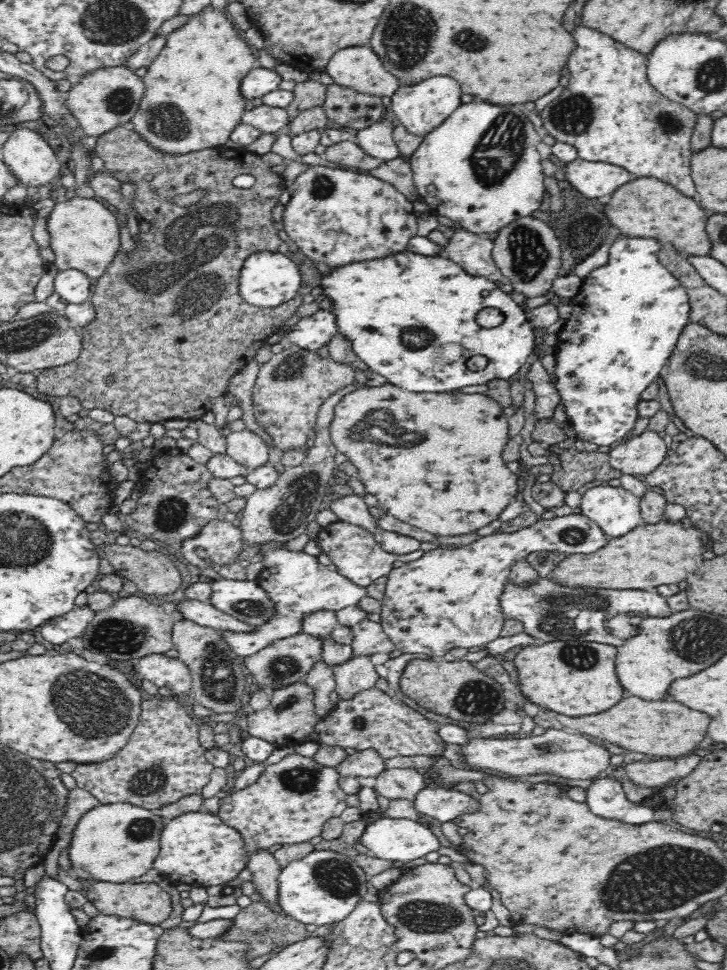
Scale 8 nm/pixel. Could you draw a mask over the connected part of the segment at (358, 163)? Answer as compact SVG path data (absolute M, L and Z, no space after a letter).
M354 140L344 141L332 146L320 148L319 152L324 160L361 170L372 170L380 166L380 159L368 156Z

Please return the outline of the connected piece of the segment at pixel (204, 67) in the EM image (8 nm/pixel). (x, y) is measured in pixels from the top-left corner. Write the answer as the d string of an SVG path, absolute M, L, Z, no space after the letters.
M209 5L166 36L164 48L141 78L144 96L131 120L134 131L154 148L168 154L186 154L204 148L223 147L234 126L241 123L245 101L240 94L241 82L257 63L252 55L252 46L239 36L237 30L238 26L226 17L224 11Z

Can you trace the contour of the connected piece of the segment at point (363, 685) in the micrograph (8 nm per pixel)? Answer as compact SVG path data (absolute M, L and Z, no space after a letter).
M354 658L342 666L333 666L336 681L335 691L342 700L350 700L363 690L374 688L379 674L372 664L371 658Z

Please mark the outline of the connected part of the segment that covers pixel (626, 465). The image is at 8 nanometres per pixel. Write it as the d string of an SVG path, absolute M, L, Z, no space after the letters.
M648 430L625 444L612 446L610 450L610 467L620 470L623 476L635 477L654 472L654 469L666 460L668 454L668 446L662 436Z

